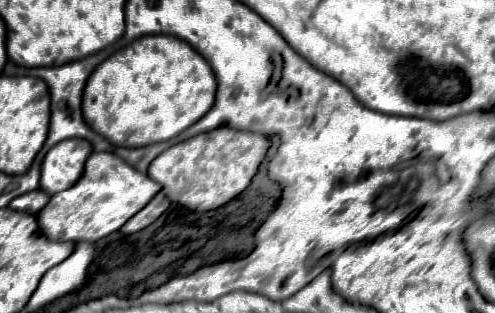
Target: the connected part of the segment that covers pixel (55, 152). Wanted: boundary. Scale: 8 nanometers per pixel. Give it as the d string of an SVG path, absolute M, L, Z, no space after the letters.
M62 140L52 146L42 160L40 188L50 196L70 188L80 178L90 152L86 140Z

